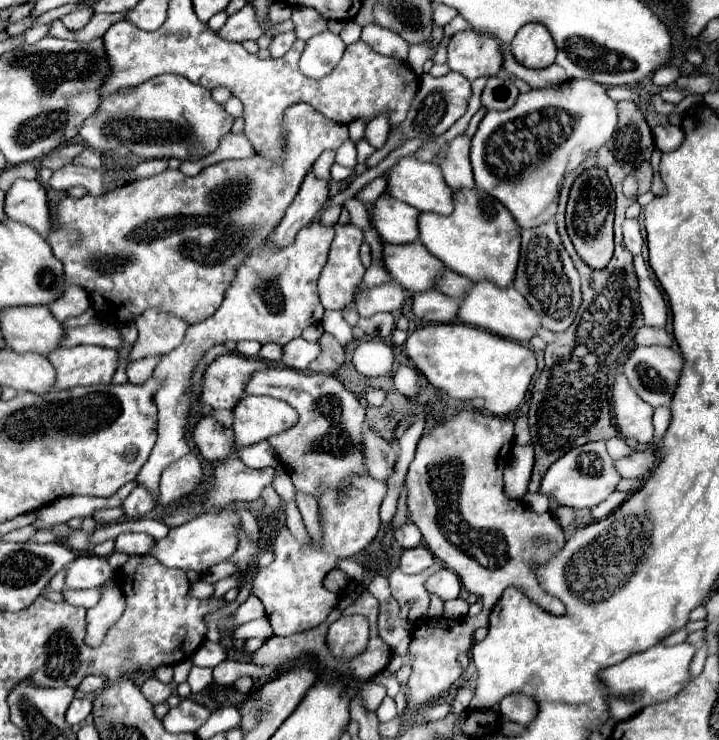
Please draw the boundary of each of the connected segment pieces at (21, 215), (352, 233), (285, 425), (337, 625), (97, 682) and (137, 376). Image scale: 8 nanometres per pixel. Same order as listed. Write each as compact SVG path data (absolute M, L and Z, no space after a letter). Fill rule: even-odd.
M17 180L5 196L5 212L11 220L31 226L43 238L55 230L47 190L37 180Z
M335 224L335 237L331 244L326 265L318 280L318 292L321 304L325 310L343 310L345 304L353 298L361 278L363 278L363 264L359 260L359 246L363 242L363 230L353 224Z
M245 396L245 400L235 406L233 414L233 430L239 448L277 436L299 422L295 408L291 408L285 400L271 396Z
M353 614L343 616L329 626L327 646L337 660L351 660L365 652L369 642L369 622L367 618Z
M87 676L87 678L81 682L79 692L81 692L81 694L93 694L93 692L97 692L103 684L105 684L105 678L103 678L103 676Z
M147 356L147 358L139 358L135 362L129 362L129 366L127 366L129 382L141 384L143 380L147 380L147 376L153 374L157 364L159 364L159 356Z

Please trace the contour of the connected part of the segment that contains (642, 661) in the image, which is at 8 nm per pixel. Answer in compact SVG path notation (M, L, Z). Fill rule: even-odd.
M689 642L675 644L675 646L657 644L645 652L633 654L631 658L627 658L615 666L605 668L601 672L601 680L607 684L607 688L611 692L613 718L617 722L627 720L627 718L635 716L637 712L641 712L645 706L665 702L665 700L673 698L675 694L679 694L691 682L689 662L691 662L693 654L695 654L695 646Z

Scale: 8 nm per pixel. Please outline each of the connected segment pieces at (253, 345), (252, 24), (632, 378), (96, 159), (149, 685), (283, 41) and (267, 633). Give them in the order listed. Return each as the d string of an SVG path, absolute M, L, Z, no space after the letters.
M239 342L237 344L237 352L243 354L243 356L249 356L249 358L257 356L259 350L261 350L261 344L259 342Z
M247 4L245 8L229 16L225 26L217 34L229 42L243 42L243 40L257 40L259 36L263 36L263 28L255 18L253 6Z
M637 346L631 356L625 362L625 376L629 380L629 384L637 390L637 394L649 402L653 408L659 406L669 406L677 388L677 380L681 376L681 368L683 368L683 356L671 348L663 348L663 346Z
M85 148L85 150L73 160L73 163L79 165L87 165L87 167L94 169L100 169L103 165L100 155L95 151L88 150L93 149Z
M151 676L151 678L147 678L141 684L141 692L145 694L145 698L151 704L161 704L161 702L165 702L171 696L171 686L169 684L163 684L155 676Z
M283 32L283 34L277 34L273 36L271 40L271 46L269 46L269 52L273 58L281 58L293 44L295 40L295 32Z
M257 618L257 620L251 620L251 622L245 622L241 624L237 630L235 630L235 638L243 638L243 640L249 640L249 638L271 638L273 636L273 628L269 624L267 618Z

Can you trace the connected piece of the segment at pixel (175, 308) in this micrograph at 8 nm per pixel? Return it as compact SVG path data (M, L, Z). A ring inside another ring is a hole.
M303 102L287 108L283 130L287 140L283 160L271 162L257 154L247 160L213 164L193 178L183 176L179 170L165 170L103 196L63 198L57 206L57 230L49 236L49 244L55 258L65 266L67 284L83 286L91 294L99 316L107 322L115 320L115 324L135 320L149 306L161 306L165 312L183 316L189 324L197 324L215 314L239 264L273 234L313 162L325 150L337 150L349 138L347 126L327 120Z

